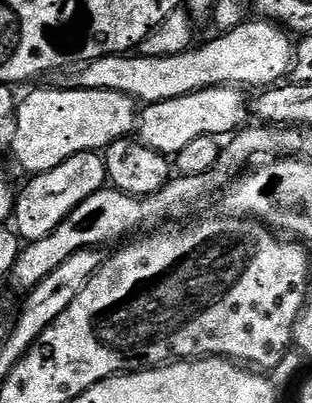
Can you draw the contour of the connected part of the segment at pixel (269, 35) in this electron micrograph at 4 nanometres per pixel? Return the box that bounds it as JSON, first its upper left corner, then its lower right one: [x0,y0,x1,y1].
[72,21,296,105]

